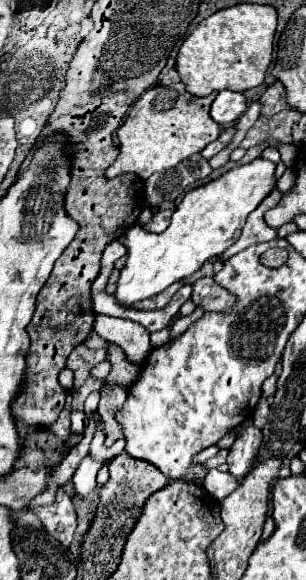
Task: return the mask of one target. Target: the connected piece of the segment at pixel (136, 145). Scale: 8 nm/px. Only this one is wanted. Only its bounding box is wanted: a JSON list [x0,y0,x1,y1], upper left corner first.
[105,83,221,179]

